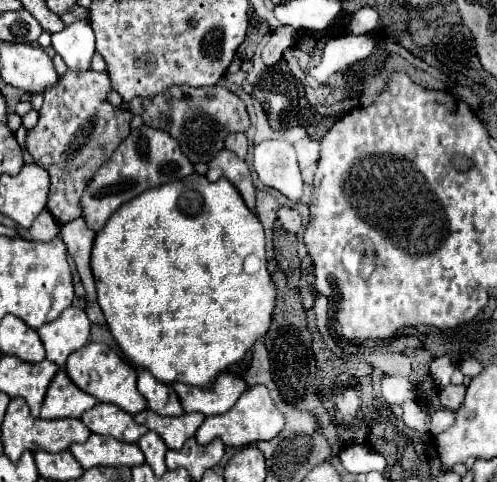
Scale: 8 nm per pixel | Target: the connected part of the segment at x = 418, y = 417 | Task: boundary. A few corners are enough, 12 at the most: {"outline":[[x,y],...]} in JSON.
{"outline":[[416,401],[404,402],[404,422],[422,434],[430,432],[430,416]]}

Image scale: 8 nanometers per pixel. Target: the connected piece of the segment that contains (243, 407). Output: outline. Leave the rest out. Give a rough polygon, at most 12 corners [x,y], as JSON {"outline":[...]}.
{"outline":[[250,386],[220,416],[208,416],[198,444],[272,440],[284,428],[266,386]]}

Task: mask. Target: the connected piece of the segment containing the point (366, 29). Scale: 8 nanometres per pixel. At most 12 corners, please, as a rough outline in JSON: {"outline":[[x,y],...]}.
{"outline":[[360,8],[350,22],[352,34],[370,34],[379,24],[373,8]]}

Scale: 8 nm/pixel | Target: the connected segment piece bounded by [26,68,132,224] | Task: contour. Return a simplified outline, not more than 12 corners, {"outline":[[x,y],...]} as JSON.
{"outline":[[68,70],[42,92],[26,150],[50,174],[46,208],[80,192],[130,134],[106,72]]}

